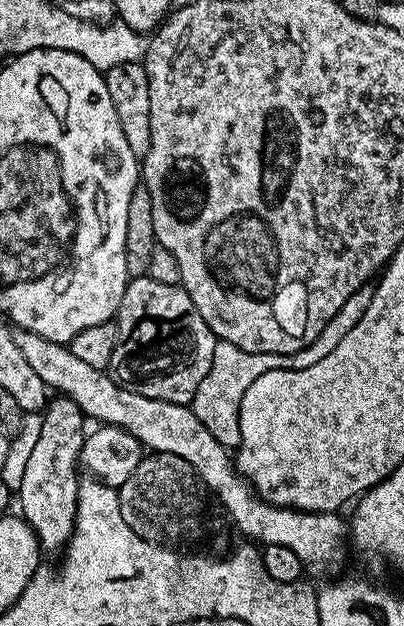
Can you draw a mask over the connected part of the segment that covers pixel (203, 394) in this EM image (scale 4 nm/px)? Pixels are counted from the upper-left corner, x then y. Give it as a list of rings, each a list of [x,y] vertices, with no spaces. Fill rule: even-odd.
[[[370,287],[359,288],[349,298],[349,302],[345,302],[345,306],[341,306],[341,310],[337,310],[337,314],[333,314],[333,318],[329,318],[325,330],[321,330],[321,334],[317,334],[315,341],[288,356],[242,352],[232,344],[216,343],[209,374],[205,374],[205,378],[201,378],[201,386],[197,386],[197,394],[190,402],[193,414],[209,428],[209,432],[213,434],[214,438],[217,438],[218,442],[221,442],[221,446],[228,450],[238,448],[241,442],[239,403],[241,398],[245,398],[245,390],[249,390],[249,386],[253,386],[253,382],[258,376],[271,372],[275,368],[308,368],[321,362],[321,358],[333,354],[333,350],[337,350],[337,342],[341,342],[341,338],[345,338],[345,334],[349,334],[349,330],[353,330],[353,326],[357,326],[361,314],[365,314],[372,295]]]

